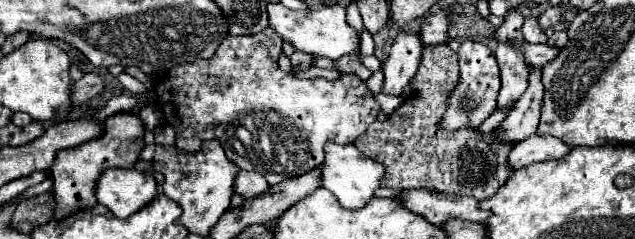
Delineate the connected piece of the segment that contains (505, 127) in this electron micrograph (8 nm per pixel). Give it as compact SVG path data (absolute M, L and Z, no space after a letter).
M533 69L529 75L529 87L523 97L513 105L505 121L497 127L499 129L499 143L519 143L531 137L539 125L539 107L541 107L541 69Z

